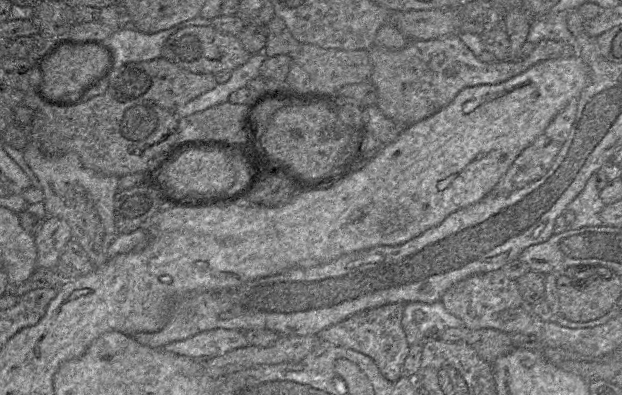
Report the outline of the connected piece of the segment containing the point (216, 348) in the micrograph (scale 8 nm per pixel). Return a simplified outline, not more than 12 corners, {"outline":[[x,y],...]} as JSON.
{"outline":[[214,329],[161,349],[204,361],[248,345],[244,331]]}

